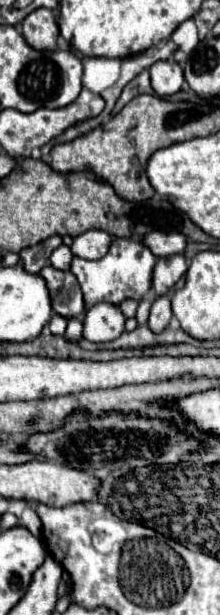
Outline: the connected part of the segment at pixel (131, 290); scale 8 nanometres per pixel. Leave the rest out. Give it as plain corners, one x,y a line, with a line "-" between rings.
113,238
107,256
103,256
101,260
83,260
75,256
71,262
71,272
77,276
85,296
85,308
89,308
97,302
119,304
125,298
141,300
151,288
155,262
157,256
153,256
153,252
143,242
129,238

